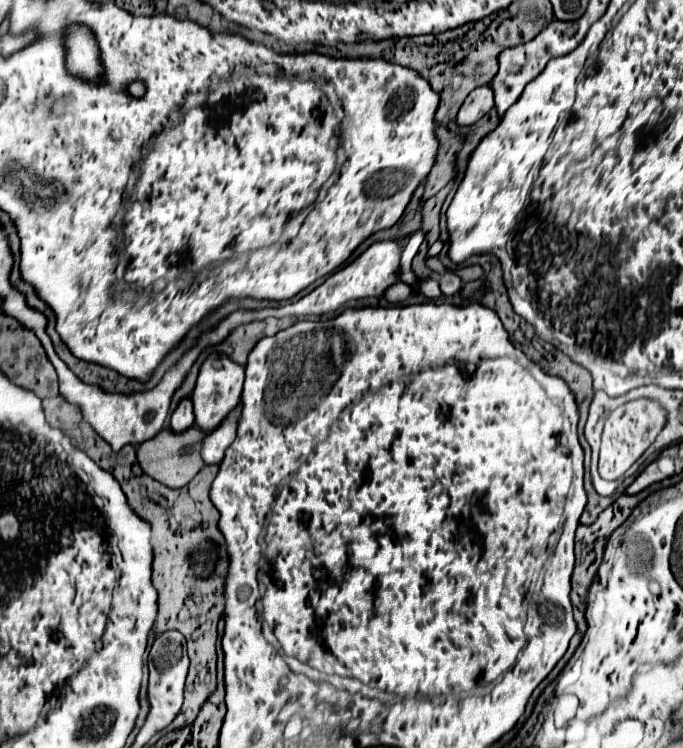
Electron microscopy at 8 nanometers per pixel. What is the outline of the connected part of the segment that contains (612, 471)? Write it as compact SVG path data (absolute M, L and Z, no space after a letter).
M635 399L621 407L617 407L603 429L601 439L601 455L599 455L599 475L607 481L619 479L643 453L645 449L655 441L655 437L661 433L661 429L667 423L667 411L661 407L661 403L653 399Z

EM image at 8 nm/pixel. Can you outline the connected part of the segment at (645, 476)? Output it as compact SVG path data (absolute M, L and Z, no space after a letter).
M653 461L651 465L647 465L645 467L645 471L629 485L629 489L627 489L627 495L635 495L635 493L639 493L639 491L643 491L645 487L649 487L649 485L653 483L660 482L661 479L665 479L665 475L657 469L657 461Z

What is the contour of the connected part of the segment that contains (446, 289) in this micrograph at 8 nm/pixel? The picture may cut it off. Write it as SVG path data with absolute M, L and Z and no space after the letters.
M448 271L439 277L439 285L443 295L455 295L461 289L461 279L452 271Z

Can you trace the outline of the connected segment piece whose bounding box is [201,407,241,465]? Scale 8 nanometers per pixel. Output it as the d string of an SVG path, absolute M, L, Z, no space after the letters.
M237 407L231 413L231 419L227 419L227 423L223 427L219 427L219 431L213 431L211 435L203 437L203 445L201 445L201 457L207 465L219 465L223 461L225 449L233 443L235 439L235 431L237 431L237 419L239 419L239 411L241 407Z

